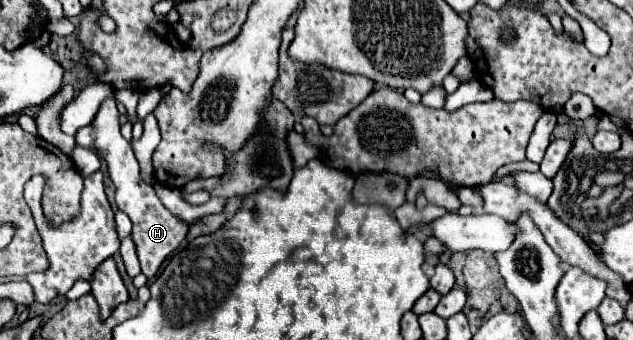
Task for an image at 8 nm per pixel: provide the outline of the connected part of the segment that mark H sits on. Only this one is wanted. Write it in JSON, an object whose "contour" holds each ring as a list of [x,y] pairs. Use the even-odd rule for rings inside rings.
{"contour":[[[109,97],[101,103],[95,119],[87,125],[81,127],[77,131],[77,143],[95,151],[99,157],[103,157],[109,165],[109,177],[117,187],[117,207],[123,211],[131,219],[133,223],[133,231],[131,231],[131,239],[137,247],[137,257],[141,263],[141,273],[145,277],[153,277],[161,263],[181,245],[181,241],[185,239],[189,225],[173,215],[163,203],[161,199],[155,195],[155,189],[151,185],[147,185],[141,175],[139,175],[139,163],[133,155],[133,149],[129,145],[129,141],[123,139],[121,131],[119,131],[119,111],[115,107],[115,99]]]}

